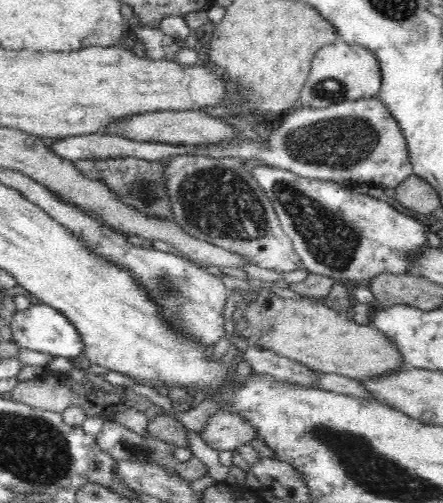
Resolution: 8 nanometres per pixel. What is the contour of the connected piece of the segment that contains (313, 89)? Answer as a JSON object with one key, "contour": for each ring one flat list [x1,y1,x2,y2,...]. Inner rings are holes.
{"contour":[[342,39,321,47,314,55,310,75,300,93,299,105,313,109,329,107,341,102,375,97,382,86,378,59,366,47,349,44]]}

